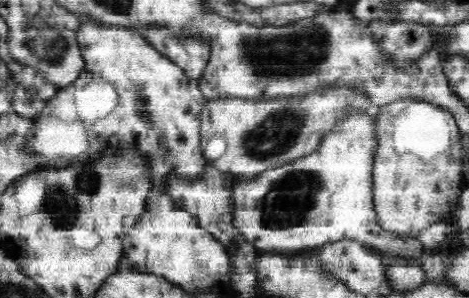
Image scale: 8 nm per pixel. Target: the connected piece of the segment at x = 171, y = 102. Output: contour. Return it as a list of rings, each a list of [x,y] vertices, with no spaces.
[[[78,17],[80,22],[79,32],[77,32],[77,41],[84,57],[84,69],[77,80],[69,86],[71,92],[63,90],[53,98],[47,101],[47,108],[41,110],[41,114],[35,120],[43,120],[43,116],[53,116],[57,120],[65,122],[77,122],[79,116],[75,112],[75,90],[85,88],[87,84],[101,80],[109,82],[115,86],[119,102],[111,114],[105,118],[99,118],[99,122],[91,122],[89,126],[89,150],[87,158],[99,158],[99,152],[105,150],[107,146],[121,146],[121,148],[137,148],[143,156],[151,160],[153,168],[153,182],[157,188],[163,186],[165,176],[167,184],[171,182],[169,174],[173,174],[179,180],[197,180],[207,169],[207,160],[203,157],[200,139],[200,114],[203,107],[208,102],[205,99],[204,92],[201,92],[198,79],[189,78],[185,71],[177,66],[167,55],[163,55],[155,47],[145,40],[137,31],[117,28],[115,25],[105,26],[103,24],[94,24],[94,22],[85,22]]]

